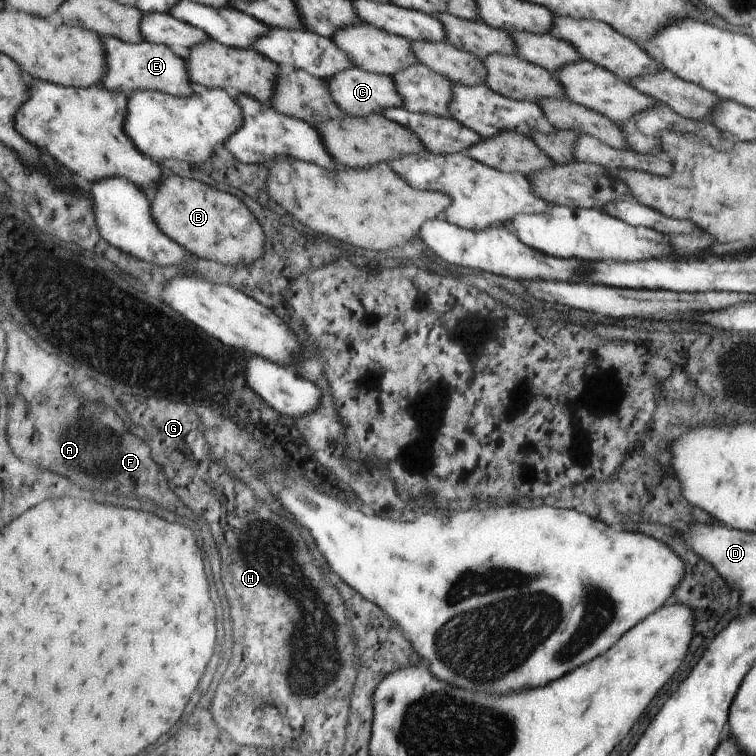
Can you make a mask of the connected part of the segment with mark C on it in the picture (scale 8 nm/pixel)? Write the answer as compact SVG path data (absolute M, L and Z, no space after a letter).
M354 67L334 74L332 78L328 78L327 82L332 100L351 117L377 115L393 108L404 108L405 98L398 93L397 84L391 76L374 74L366 72L366 69Z

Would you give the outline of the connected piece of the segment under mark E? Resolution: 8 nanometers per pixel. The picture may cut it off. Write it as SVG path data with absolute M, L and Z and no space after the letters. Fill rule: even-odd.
M102 38L106 42L106 54L110 62L110 76L106 76L106 82L103 84L106 88L113 89L114 92L124 92L129 97L141 90L155 90L182 98L190 98L196 94L196 84L190 76L190 66L173 48L150 41L134 44L121 38Z

